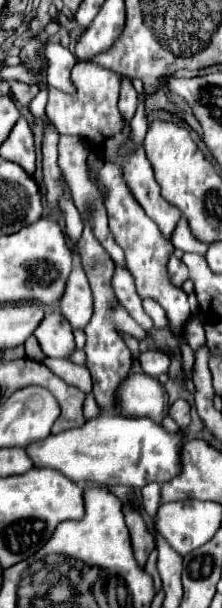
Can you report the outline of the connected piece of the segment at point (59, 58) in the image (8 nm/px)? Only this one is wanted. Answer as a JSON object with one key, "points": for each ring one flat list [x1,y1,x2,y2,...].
{"points":[[42,41,42,55,48,61,46,81,52,87,62,89,64,93,74,93,74,85,70,83,70,71,76,63,76,57,60,43,50,43,50,41]]}

